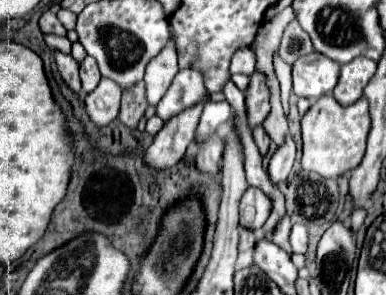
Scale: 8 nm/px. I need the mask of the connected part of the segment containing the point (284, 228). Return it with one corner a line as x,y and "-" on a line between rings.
286,216
280,224
278,224
278,228
276,228
276,232
272,234
272,242
276,242
278,246
282,246
282,250
288,250
288,254
292,256
292,248
290,248
290,228
292,228
292,222
290,222
290,218

